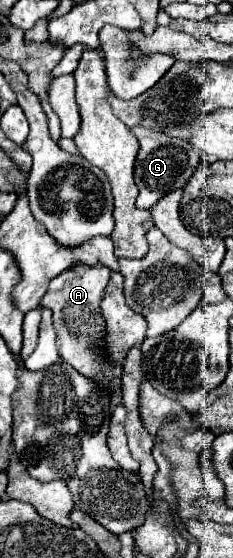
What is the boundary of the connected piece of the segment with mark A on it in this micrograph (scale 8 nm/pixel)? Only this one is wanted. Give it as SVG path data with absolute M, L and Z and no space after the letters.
M88 265L74 267L74 271L64 271L50 281L46 295L40 299L40 305L52 309L60 359L68 363L70 367L74 367L80 375L104 387L112 395L112 407L116 407L116 405L122 405L120 369L112 367L106 355L102 355L104 337L106 337L106 321L100 315L100 301L104 297L104 289L110 281L110 275L112 271L106 267L88 267Z

